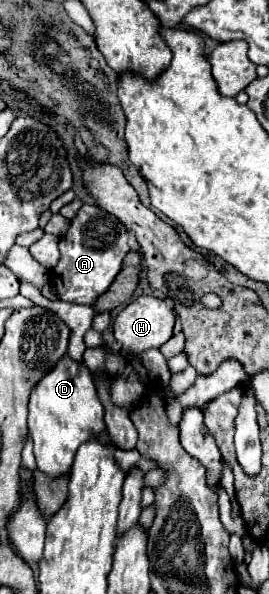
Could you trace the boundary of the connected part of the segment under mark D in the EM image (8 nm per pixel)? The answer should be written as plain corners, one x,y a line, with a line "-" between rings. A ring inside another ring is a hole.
64,355
32,389
28,429
34,441
36,465
48,475
62,475
70,471
76,449
92,437
92,429
104,431
104,409
92,381
92,373
84,361
74,361

